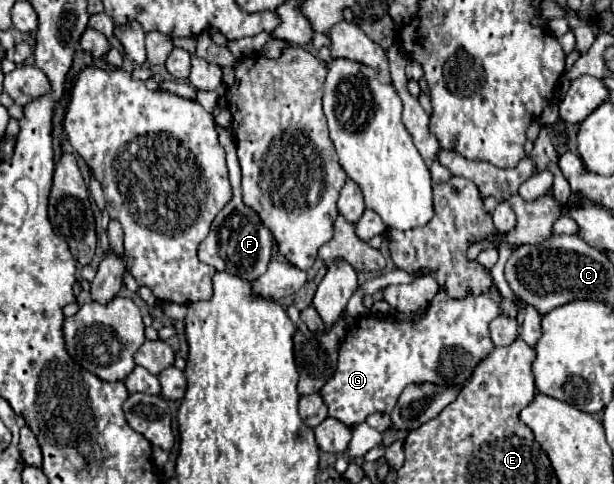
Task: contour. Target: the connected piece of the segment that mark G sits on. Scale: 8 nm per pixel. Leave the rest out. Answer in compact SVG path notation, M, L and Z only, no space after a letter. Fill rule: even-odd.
M491 287L481 295L467 293L463 299L453 299L447 295L447 291L441 289L429 303L425 315L413 321L397 323L391 317L379 319L373 315L357 319L357 325L347 333L347 337L339 347L339 361L333 377L321 389L321 395L329 407L329 415L353 427L363 423L367 415L375 411L381 413L393 411L401 391L409 383L425 383L425 381L445 383L445 385L465 383L465 379L471 377L481 357L487 357L495 347L489 337L489 323L497 315L501 315L501 293Z

